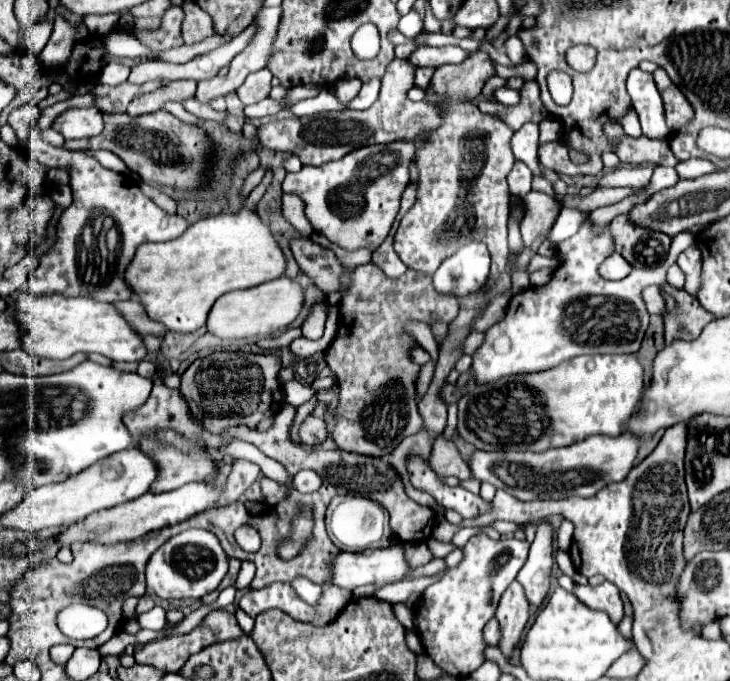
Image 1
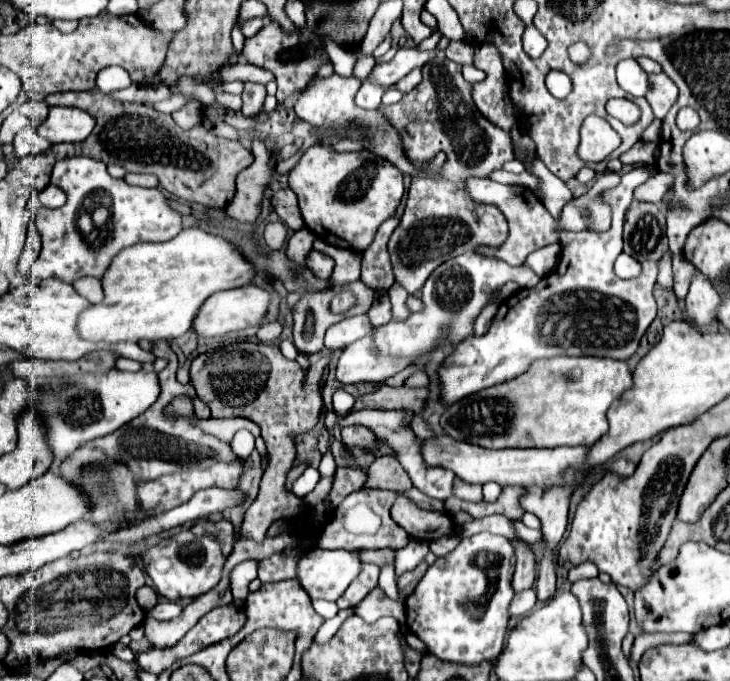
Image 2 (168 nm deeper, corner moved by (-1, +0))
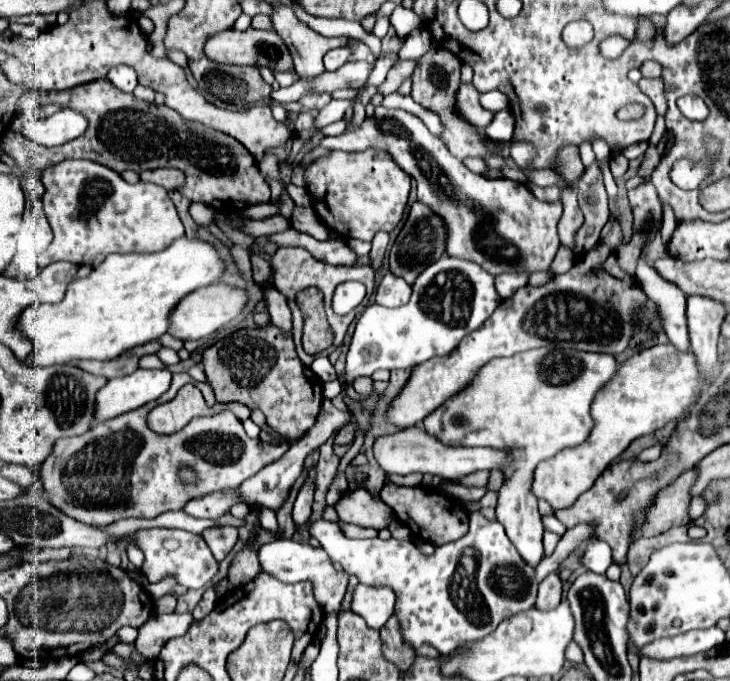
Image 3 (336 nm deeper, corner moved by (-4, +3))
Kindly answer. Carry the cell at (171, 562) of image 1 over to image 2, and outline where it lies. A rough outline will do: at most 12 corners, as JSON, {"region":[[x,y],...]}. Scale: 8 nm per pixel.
{"region":[[191,530],[143,554],[167,600],[213,590],[225,556]]}

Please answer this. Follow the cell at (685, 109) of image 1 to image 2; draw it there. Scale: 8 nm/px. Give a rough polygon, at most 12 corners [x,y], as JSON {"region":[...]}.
{"region":[[651,74],[647,102],[663,120],[679,90],[669,76]]}

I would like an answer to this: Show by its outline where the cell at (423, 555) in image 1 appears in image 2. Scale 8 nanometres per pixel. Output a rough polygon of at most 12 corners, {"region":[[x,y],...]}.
{"region":[[393,550],[359,552],[363,562],[377,566],[395,564]]}

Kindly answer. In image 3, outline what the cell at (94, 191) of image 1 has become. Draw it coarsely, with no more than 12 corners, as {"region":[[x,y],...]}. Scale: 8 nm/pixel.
{"region":[[100,163],[44,169],[54,261],[98,267],[184,235],[164,187]]}

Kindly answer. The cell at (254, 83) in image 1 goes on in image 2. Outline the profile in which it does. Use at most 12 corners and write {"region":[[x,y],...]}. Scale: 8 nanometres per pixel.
{"region":[[247,82],[243,88],[241,114],[259,112],[265,96],[265,84]]}

